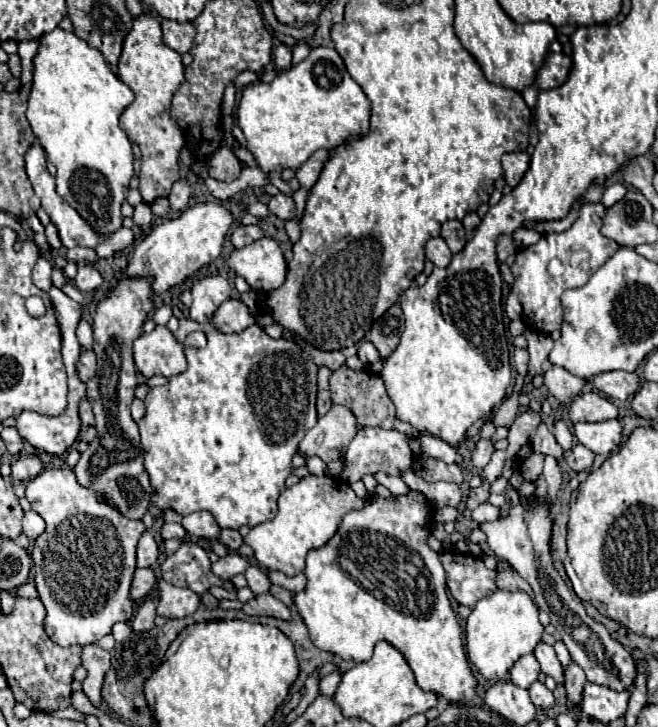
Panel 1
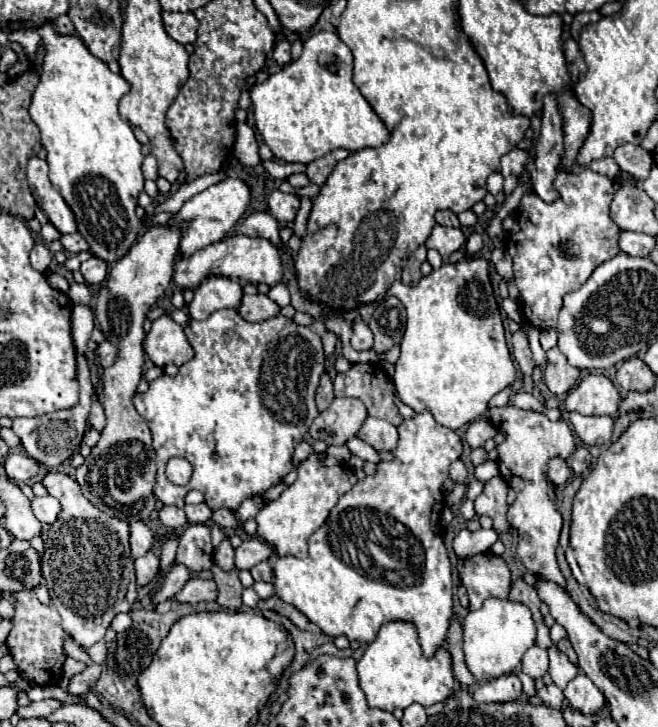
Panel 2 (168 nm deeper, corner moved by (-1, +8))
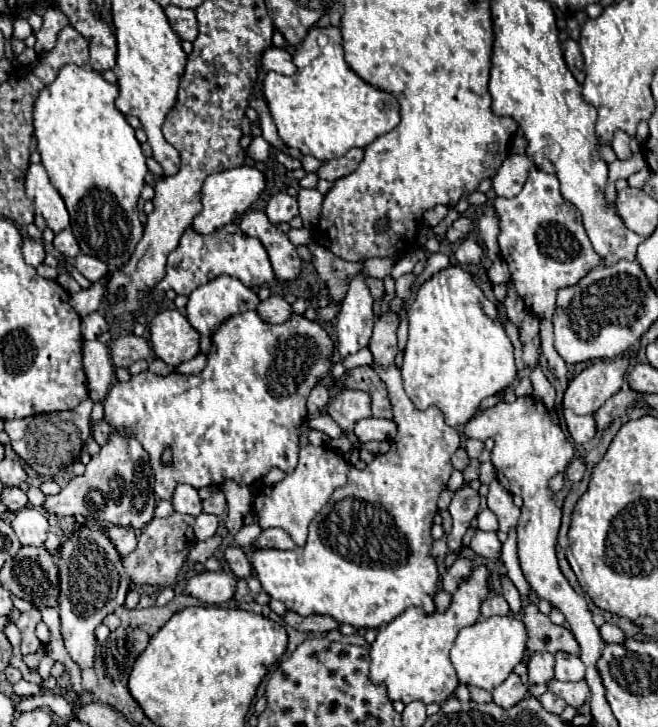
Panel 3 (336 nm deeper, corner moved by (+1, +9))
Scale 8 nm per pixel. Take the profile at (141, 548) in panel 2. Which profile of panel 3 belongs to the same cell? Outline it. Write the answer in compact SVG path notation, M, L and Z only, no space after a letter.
M109 526L107 534L109 534L109 538L113 538L113 542L117 546L117 552L121 556L127 556L127 554L131 554L137 548L137 534L131 528Z

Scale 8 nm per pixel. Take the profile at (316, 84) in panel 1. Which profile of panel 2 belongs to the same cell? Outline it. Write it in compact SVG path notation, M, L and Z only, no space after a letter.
M319 31L319 33L311 35L303 43L303 53L297 61L279 69L277 73L269 75L263 83L257 83L251 89L251 101L253 101L253 117L255 117L257 131L261 133L263 141L271 147L273 155L287 163L305 163L307 165L307 163L331 153L333 149L359 151L365 147L379 147L391 137L391 131L387 129L387 125L379 119L379 115L373 111L373 107L367 103L367 99L355 87L353 55L335 31Z

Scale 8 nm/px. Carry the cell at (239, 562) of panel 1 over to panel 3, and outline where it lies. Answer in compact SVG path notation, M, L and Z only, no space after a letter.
M269 528L269 530L263 530L259 538L255 538L249 546L245 546L243 552L251 554L255 550L293 550L293 548L295 544L289 538L289 534L285 534L285 530Z

